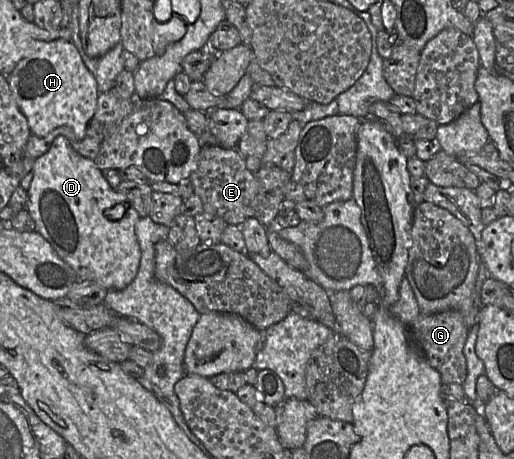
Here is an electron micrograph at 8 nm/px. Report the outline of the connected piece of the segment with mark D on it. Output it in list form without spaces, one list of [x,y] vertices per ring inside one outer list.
[[[63,135],[57,136],[48,151],[34,160],[31,173],[26,210],[35,221],[35,230],[74,270],[78,281],[93,281],[107,290],[125,289],[136,277],[141,259],[135,234],[135,224],[141,216],[129,205],[126,196],[112,188],[94,161],[78,154]]]

